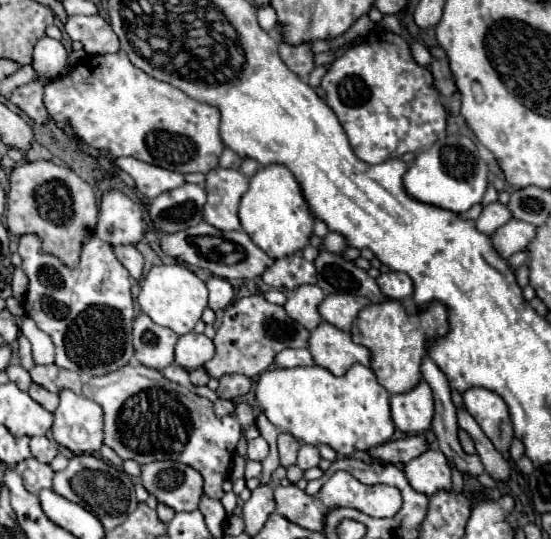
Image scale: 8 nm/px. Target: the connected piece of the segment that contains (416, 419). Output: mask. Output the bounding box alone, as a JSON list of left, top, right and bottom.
[391,381,435,433]

